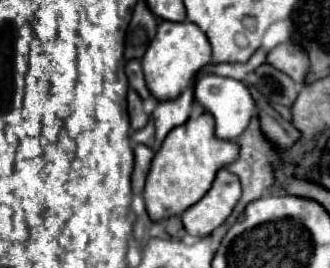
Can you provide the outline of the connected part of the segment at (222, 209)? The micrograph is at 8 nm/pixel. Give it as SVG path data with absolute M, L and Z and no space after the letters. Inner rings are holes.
M222 168L216 174L212 188L202 200L190 206L180 218L190 236L204 238L214 232L230 214L240 198L240 182L234 174Z

